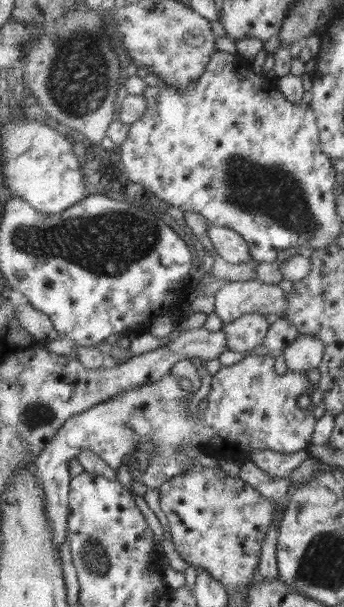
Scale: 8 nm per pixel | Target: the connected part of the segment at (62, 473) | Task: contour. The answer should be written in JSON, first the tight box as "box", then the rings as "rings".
{"box":[34,353,319,550],"rings":[[[253,353],[244,354],[243,360],[232,366],[222,368],[212,376],[211,390],[208,394],[207,409],[201,417],[195,413],[187,417],[187,407],[181,403],[184,396],[191,392],[190,389],[181,389],[179,379],[173,377],[170,372],[163,375],[157,382],[150,382],[143,386],[134,386],[131,390],[118,394],[105,402],[99,402],[95,406],[72,416],[63,423],[58,433],[45,445],[45,448],[34,460],[34,473],[38,483],[45,493],[44,507],[53,535],[56,550],[66,539],[66,529],[70,510],[68,507],[70,492],[70,477],[67,475],[69,461],[76,458],[81,450],[91,450],[100,456],[113,470],[123,470],[126,456],[137,447],[148,446],[150,450],[149,460],[143,466],[143,474],[147,475],[145,484],[149,488],[160,487],[163,482],[183,473],[183,466],[193,468],[195,461],[189,455],[179,454],[179,445],[185,444],[194,450],[214,456],[217,460],[235,461],[244,464],[249,461],[250,454],[254,450],[272,450],[281,454],[294,453],[310,446],[310,440],[318,421],[319,410],[311,408],[301,409],[297,405],[297,398],[303,393],[309,392],[311,385],[307,379],[306,371],[287,371],[283,375],[275,373],[274,355],[257,356]]]}

